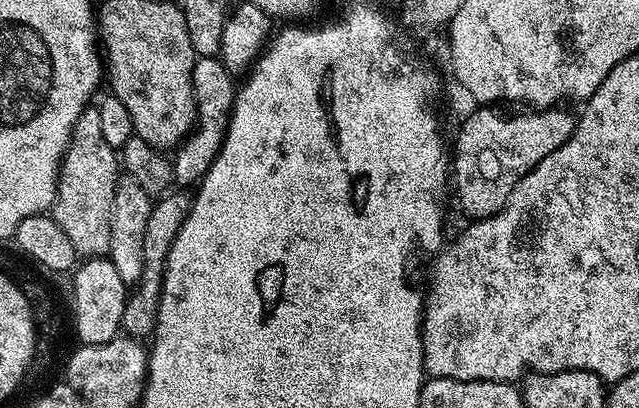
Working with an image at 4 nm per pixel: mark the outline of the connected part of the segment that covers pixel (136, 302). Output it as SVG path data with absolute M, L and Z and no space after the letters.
M170 191L160 199L154 200L151 219L147 219L147 227L143 231L143 275L140 275L137 284L132 286L123 307L121 333L126 337L134 339L152 338L157 326L159 299L163 295L167 255L171 251L171 243L175 243L175 235L179 235L179 231L187 219L191 204L191 197L188 192L177 192L181 193Z

